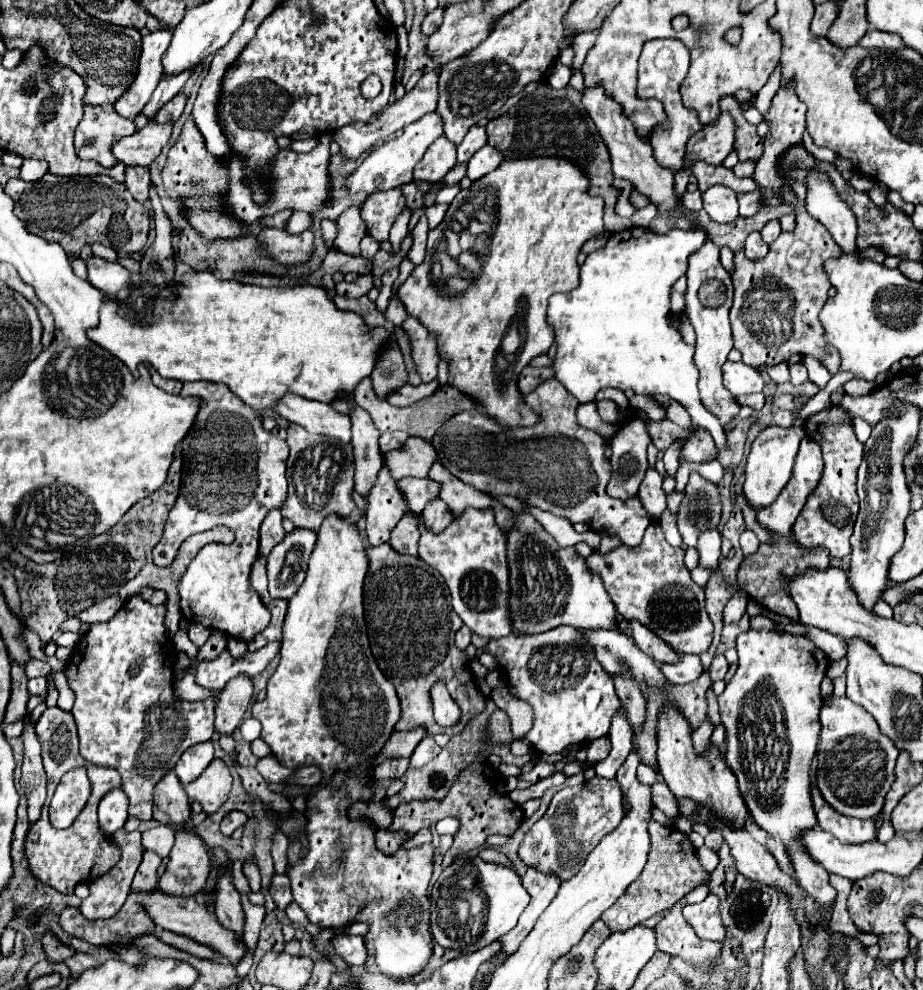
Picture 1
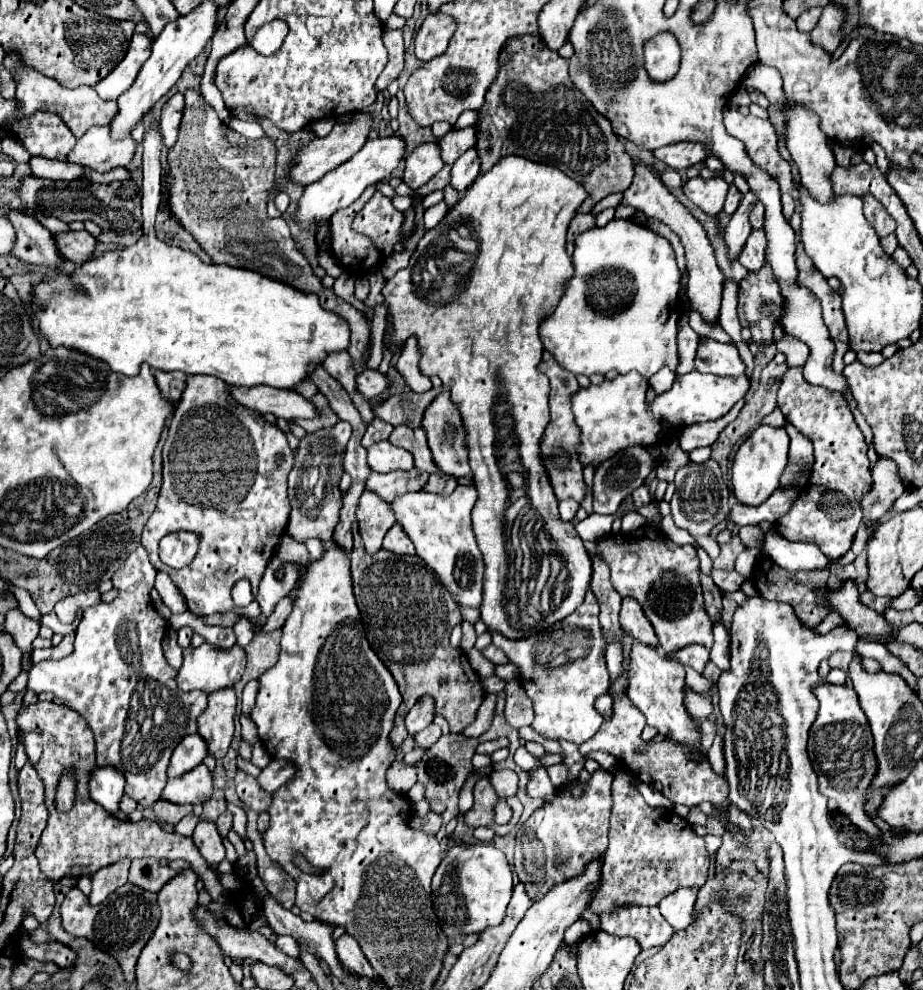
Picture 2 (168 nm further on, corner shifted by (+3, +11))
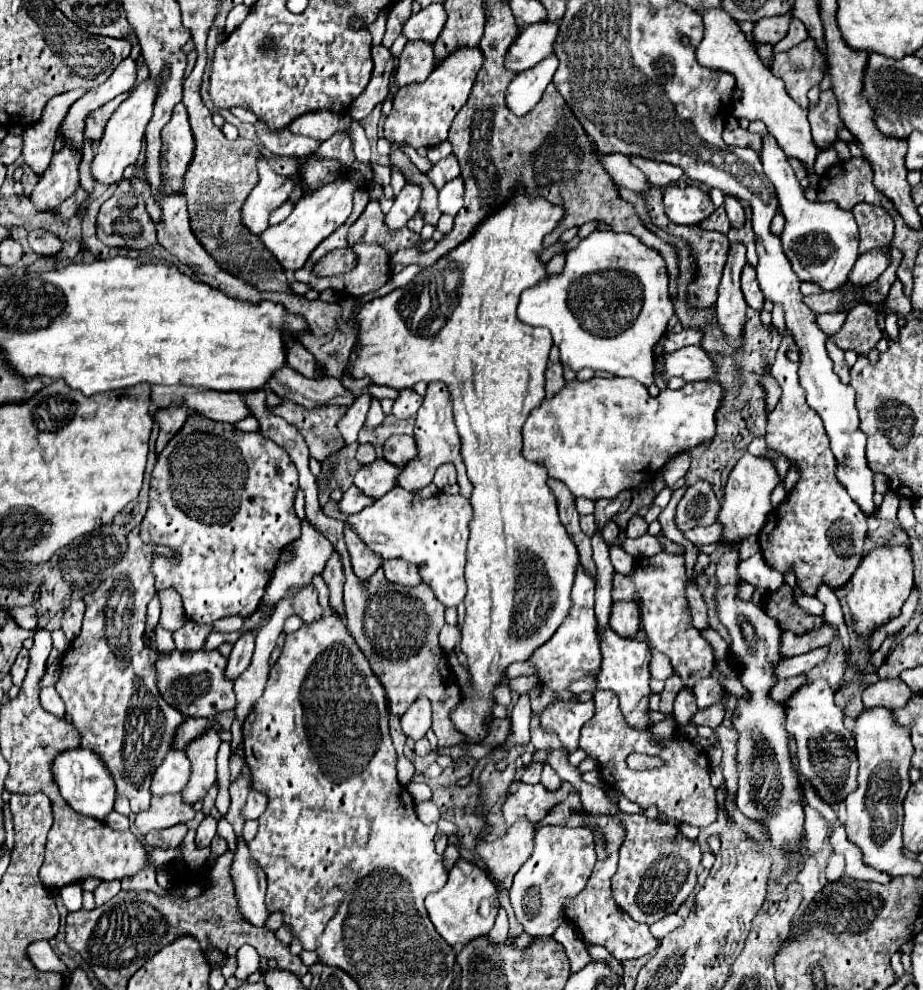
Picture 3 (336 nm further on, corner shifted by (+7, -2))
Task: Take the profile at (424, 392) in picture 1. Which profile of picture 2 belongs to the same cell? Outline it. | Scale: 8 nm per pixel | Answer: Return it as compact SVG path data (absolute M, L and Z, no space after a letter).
M369 369L357 373L355 381L357 381L357 393L361 393L365 399L383 393L389 387L387 375L379 373L379 371L369 371Z

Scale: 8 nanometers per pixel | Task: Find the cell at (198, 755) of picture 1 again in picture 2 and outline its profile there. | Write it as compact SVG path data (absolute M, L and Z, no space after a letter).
M187 735L179 745L173 749L173 757L167 769L167 777L181 777L187 771L191 771L197 763L203 763L207 755L205 741L201 741L199 735Z

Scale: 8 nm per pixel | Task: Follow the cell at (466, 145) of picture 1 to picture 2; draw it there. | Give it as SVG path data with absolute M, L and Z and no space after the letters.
M465 127L465 129L459 129L459 131L449 131L445 137L441 137L437 141L437 145L441 149L441 159L447 165L453 165L467 149L471 149L475 145L475 135L477 135L475 127Z

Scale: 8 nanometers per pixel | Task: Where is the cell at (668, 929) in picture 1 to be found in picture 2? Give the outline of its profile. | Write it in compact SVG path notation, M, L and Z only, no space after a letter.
M621 905L615 907L613 911L599 913L601 917L601 931L617 935L617 937L635 937L641 949L651 949L651 947L661 947L667 943L673 935L673 927L663 919L659 913L659 907L633 907L633 905Z

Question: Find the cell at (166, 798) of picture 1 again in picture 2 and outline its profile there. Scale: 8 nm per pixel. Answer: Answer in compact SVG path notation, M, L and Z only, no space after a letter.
M157 801L153 805L153 813L157 817L157 823L171 823L177 825L185 815L193 811L191 805L171 805L169 801Z

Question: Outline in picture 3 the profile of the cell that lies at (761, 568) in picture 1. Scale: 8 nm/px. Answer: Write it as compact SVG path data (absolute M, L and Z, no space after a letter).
M788 586L781 587L778 591L767 594L763 598L763 610L781 622L783 630L791 630L795 634L805 634L809 630L817 630L823 626L823 616L813 616L805 612L795 602L795 592Z

